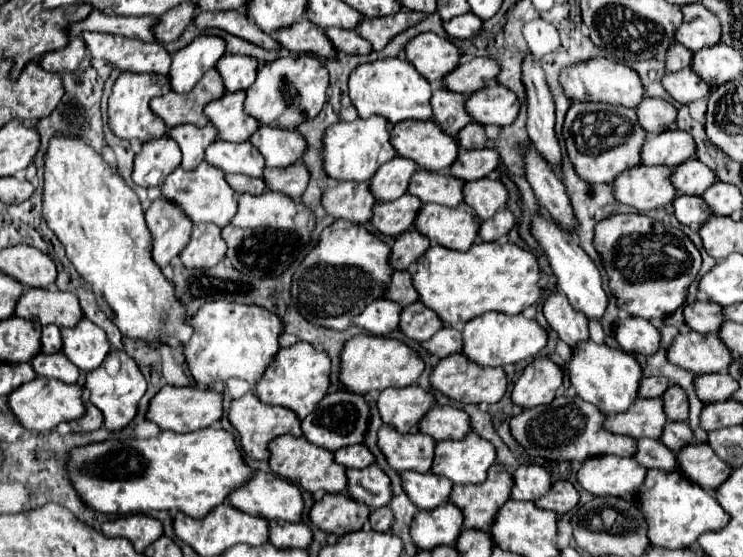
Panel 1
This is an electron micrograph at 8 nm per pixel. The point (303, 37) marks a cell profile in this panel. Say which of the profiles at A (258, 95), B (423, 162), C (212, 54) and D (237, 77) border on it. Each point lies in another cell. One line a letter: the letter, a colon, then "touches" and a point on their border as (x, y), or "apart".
A: touches (303, 53)
B: apart
C: apart
D: apart

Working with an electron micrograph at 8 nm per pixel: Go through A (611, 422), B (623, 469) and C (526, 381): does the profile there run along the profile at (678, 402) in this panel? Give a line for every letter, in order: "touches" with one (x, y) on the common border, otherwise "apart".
A: touches (662, 409)
B: apart
C: apart

